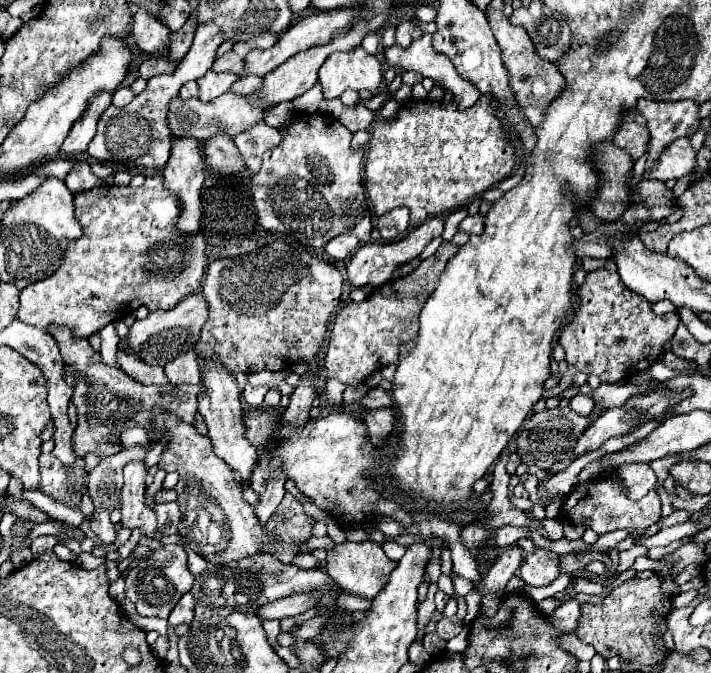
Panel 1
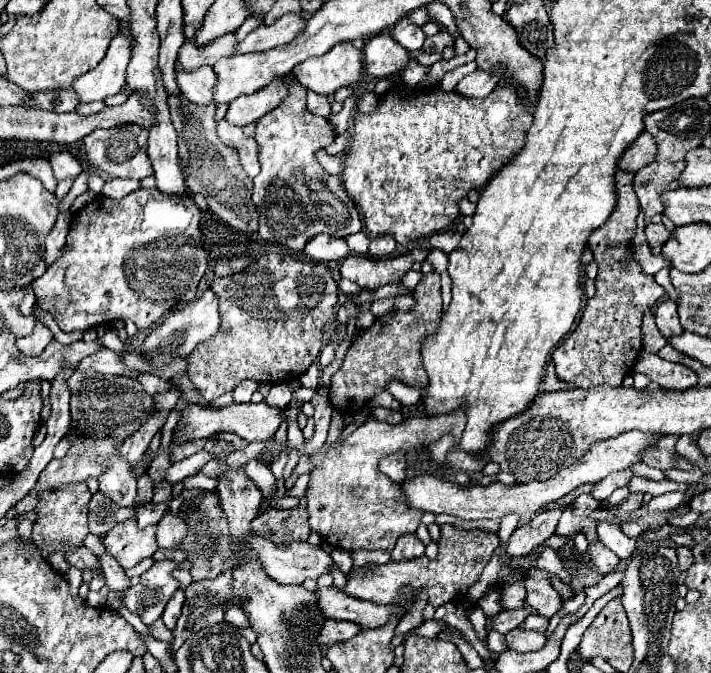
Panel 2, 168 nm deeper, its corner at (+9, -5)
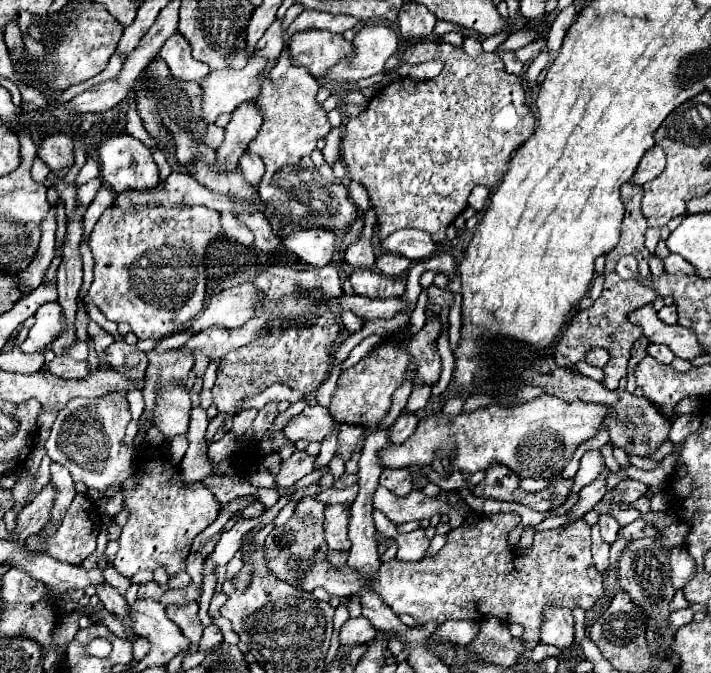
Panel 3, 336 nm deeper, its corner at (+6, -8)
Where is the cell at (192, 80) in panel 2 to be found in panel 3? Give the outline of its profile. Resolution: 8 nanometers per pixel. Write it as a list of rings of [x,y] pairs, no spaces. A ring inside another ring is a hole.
[[[174,33],[174,35],[162,45],[162,49],[160,49],[158,55],[168,63],[172,75],[176,75],[178,79],[202,83],[202,79],[210,73],[204,63],[196,61],[196,59],[190,55],[188,41],[184,39],[182,33]]]

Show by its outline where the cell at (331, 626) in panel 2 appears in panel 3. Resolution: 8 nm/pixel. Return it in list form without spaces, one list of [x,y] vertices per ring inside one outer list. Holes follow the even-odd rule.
[[[356,617],[356,619],[348,619],[340,633],[338,633],[338,639],[340,639],[340,645],[346,645],[346,647],[354,647],[354,645],[366,645],[370,641],[376,639],[376,631],[372,627],[372,623],[366,619],[366,617]]]

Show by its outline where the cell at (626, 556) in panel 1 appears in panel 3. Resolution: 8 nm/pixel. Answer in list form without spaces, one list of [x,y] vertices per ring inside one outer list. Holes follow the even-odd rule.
[[[598,525],[592,527],[592,557],[594,557],[594,565],[600,573],[608,571],[608,553],[610,553],[610,545],[600,537],[598,533]]]

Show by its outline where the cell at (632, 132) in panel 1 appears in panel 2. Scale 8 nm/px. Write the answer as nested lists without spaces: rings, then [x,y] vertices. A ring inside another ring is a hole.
[[[643,130],[643,132],[639,134],[639,138],[621,154],[617,166],[619,166],[621,170],[635,172],[635,170],[639,170],[641,166],[649,164],[649,162],[655,158],[655,154],[657,154],[657,144],[655,144],[653,136],[651,136],[647,130]]]

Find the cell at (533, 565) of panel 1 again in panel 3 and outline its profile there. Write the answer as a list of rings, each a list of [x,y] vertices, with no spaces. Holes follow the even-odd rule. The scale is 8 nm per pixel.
[[[546,607],[540,639],[542,639],[542,643],[554,645],[560,651],[568,653],[574,647],[572,611],[564,609],[564,607]]]

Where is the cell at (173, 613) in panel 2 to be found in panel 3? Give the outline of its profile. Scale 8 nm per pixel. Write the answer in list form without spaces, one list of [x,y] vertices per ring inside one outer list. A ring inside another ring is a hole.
[[[188,603],[184,607],[168,607],[168,617],[180,627],[180,631],[190,639],[192,645],[198,645],[202,637],[202,623],[198,619],[198,603]]]

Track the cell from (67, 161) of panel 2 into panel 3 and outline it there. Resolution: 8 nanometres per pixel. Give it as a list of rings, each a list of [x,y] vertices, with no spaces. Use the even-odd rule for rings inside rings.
[[[48,133],[40,147],[38,147],[38,157],[52,169],[58,171],[66,165],[74,163],[74,145],[72,139],[66,133]]]

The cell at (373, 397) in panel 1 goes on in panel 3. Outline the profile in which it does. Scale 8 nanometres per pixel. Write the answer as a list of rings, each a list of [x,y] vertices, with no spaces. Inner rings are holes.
[[[404,413],[396,419],[396,423],[390,427],[390,439],[392,443],[404,443],[416,429],[418,425],[418,417],[414,413]]]

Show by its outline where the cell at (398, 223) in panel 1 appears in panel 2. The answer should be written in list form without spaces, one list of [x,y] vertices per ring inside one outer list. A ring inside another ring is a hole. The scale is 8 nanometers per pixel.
[[[387,232],[387,234],[383,234],[381,238],[377,236],[377,238],[371,240],[371,250],[369,250],[369,254],[371,254],[373,258],[385,258],[385,256],[389,256],[389,254],[395,252],[395,246],[397,246],[395,236],[391,236],[391,232]]]

